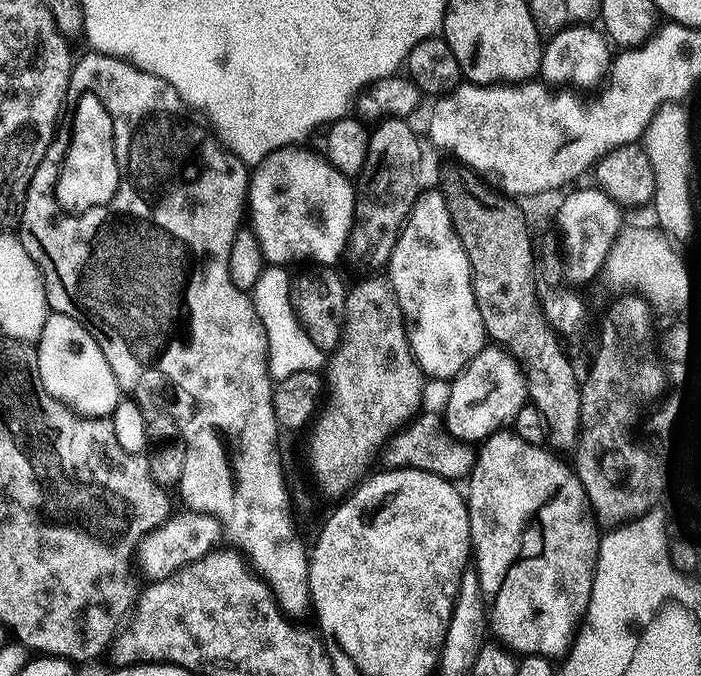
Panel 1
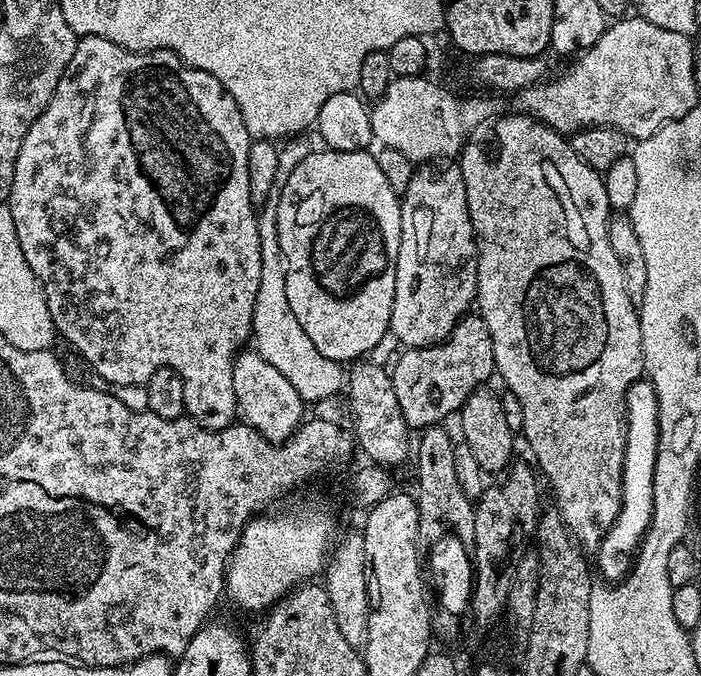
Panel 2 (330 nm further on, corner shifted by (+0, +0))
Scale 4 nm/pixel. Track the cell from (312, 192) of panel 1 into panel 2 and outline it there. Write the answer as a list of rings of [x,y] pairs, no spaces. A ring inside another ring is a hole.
[[[313,150],[294,166],[286,186],[278,190],[276,225],[286,266],[286,302],[314,342],[314,350],[331,360],[355,362],[367,357],[392,326],[396,263],[400,249],[401,197],[390,187],[371,151]]]

